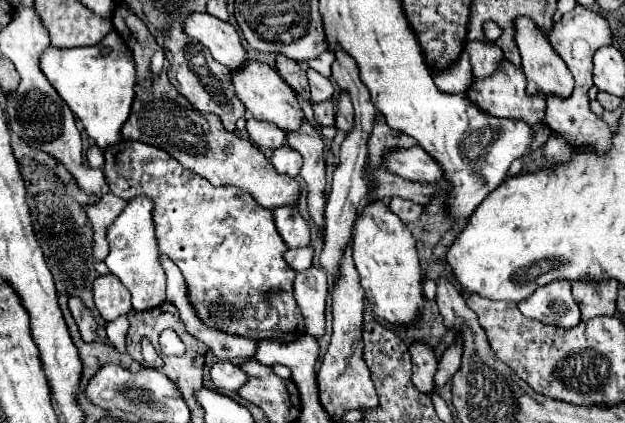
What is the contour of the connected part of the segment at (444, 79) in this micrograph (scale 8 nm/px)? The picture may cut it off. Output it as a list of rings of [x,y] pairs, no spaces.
[[[461,53],[461,57],[453,63],[453,67],[445,69],[441,73],[435,73],[433,81],[439,87],[439,91],[443,91],[443,93],[457,95],[457,93],[467,91],[467,87],[473,83],[473,73],[471,73],[467,55]]]

